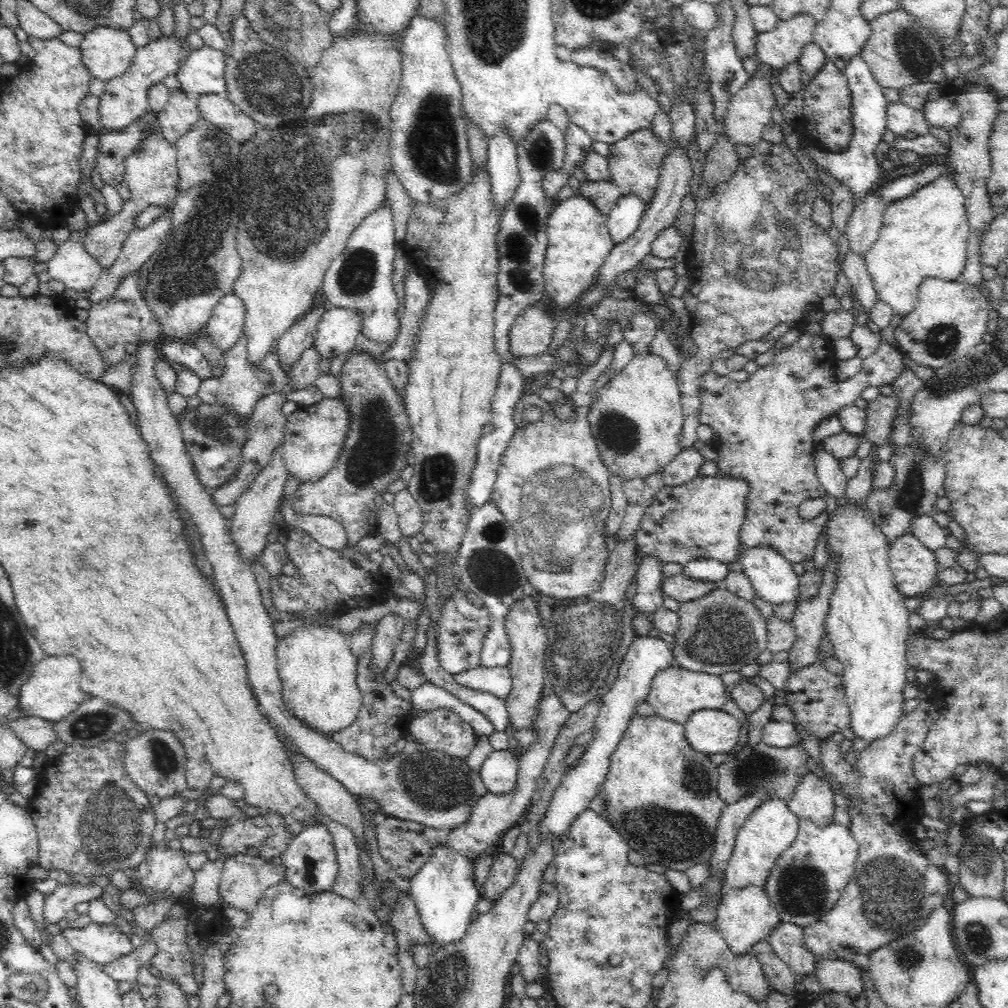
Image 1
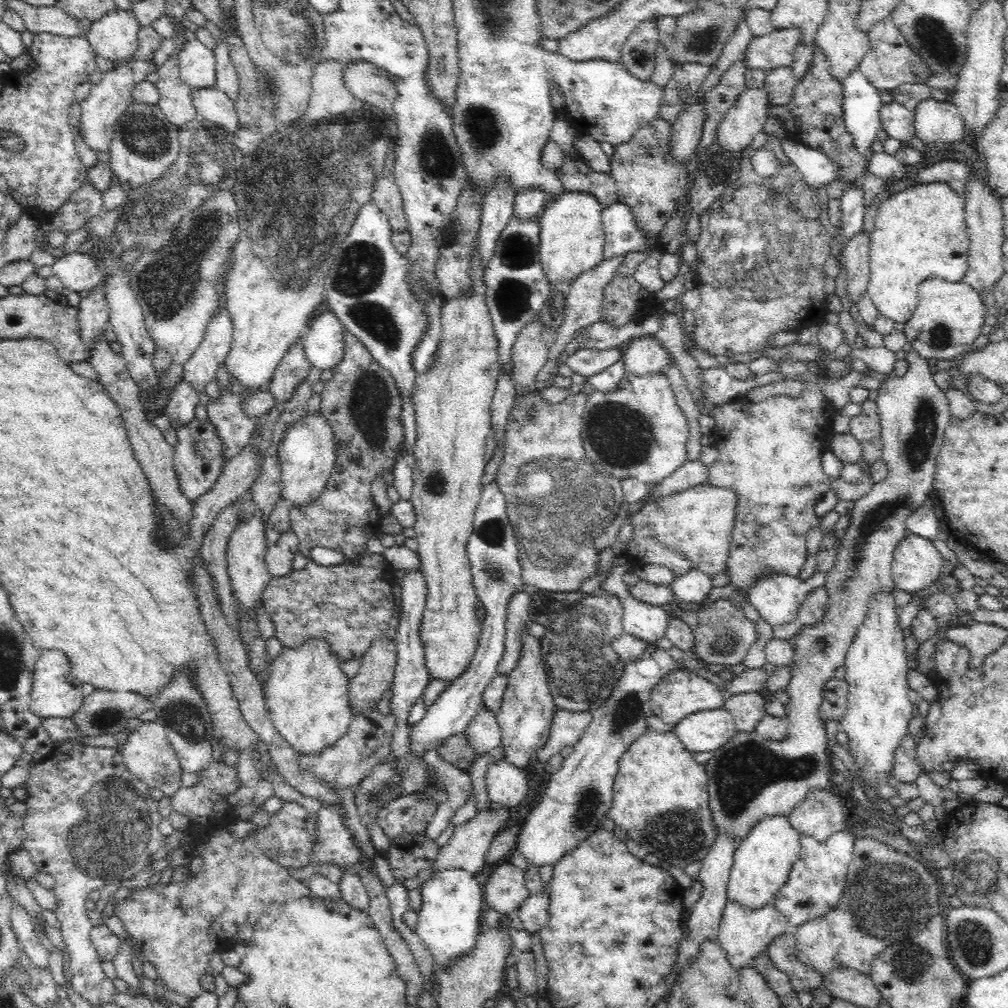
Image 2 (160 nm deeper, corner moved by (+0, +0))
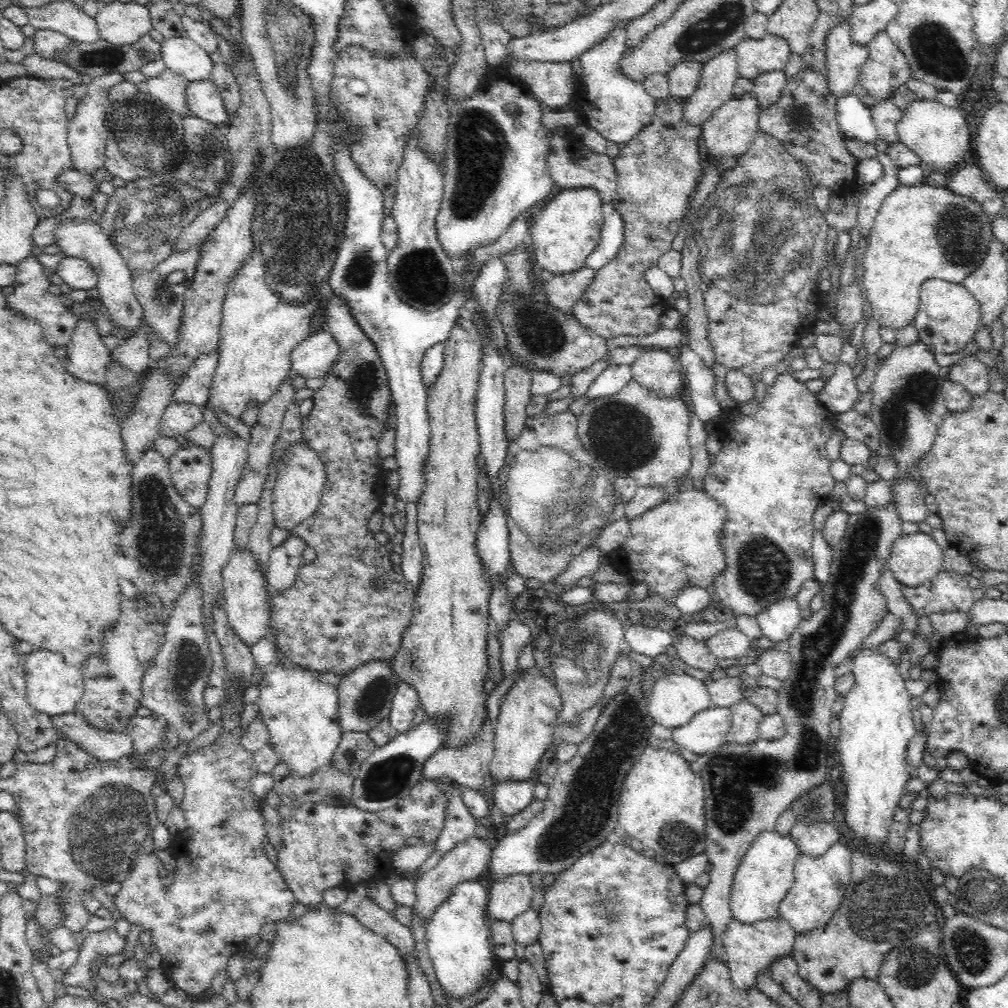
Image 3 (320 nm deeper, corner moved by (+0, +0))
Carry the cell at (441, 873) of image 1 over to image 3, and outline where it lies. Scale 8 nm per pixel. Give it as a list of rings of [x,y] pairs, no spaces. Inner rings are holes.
[[[462,881],[453,888],[451,895],[433,912],[425,924],[425,937],[430,958],[438,982],[446,995],[455,999],[464,999],[482,990],[489,970],[496,970],[494,965],[494,946],[491,940],[489,919],[487,918],[488,892],[479,881]]]

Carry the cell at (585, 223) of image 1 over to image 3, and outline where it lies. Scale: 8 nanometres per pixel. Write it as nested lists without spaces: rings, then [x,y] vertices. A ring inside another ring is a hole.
[[[574,188],[556,190],[551,199],[530,222],[529,233],[531,236],[530,248],[534,253],[533,260],[536,261],[536,269],[543,275],[562,275],[585,267],[588,256],[596,249],[603,227],[603,202],[595,188]]]

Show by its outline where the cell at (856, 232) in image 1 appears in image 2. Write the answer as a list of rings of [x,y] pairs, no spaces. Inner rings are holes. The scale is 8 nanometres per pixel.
[[[864,231],[856,232],[851,239],[844,241],[843,259],[848,273],[846,295],[849,302],[857,304],[867,295],[871,278],[869,264],[869,235]]]

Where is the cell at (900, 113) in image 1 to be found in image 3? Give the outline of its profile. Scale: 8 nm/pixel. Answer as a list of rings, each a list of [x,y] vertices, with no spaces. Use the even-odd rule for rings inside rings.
[[[892,99],[877,100],[870,108],[870,119],[876,129],[877,138],[886,144],[898,141],[896,124],[902,116],[902,111],[894,105]]]

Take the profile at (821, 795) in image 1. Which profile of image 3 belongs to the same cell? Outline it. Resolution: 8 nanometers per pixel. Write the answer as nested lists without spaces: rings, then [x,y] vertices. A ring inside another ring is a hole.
[[[826,821],[813,823],[796,823],[789,834],[796,843],[799,854],[810,855],[815,858],[824,854],[838,840],[838,832],[834,826]]]

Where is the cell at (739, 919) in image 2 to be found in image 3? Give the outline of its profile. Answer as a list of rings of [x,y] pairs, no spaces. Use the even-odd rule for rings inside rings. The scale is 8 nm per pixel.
[[[782,917],[764,919],[752,924],[730,919],[721,934],[721,939],[727,952],[726,965],[729,968],[731,981],[744,992],[754,988],[758,976],[768,973],[770,965],[773,965],[775,960],[791,954],[796,935],[797,932]]]

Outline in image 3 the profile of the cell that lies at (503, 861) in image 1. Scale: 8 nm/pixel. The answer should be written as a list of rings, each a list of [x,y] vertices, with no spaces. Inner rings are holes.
[[[515,874],[494,881],[488,894],[487,918],[511,923],[530,908],[534,889],[529,876]]]

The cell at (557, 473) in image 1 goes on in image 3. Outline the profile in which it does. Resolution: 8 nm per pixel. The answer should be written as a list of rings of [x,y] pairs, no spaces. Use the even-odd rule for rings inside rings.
[[[563,411],[557,415],[548,417],[548,415],[541,414],[537,417],[528,417],[525,420],[525,427],[523,431],[520,432],[519,436],[516,436],[516,440],[513,440],[509,444],[507,449],[505,460],[505,472],[504,479],[505,481],[505,490],[507,494],[507,503],[508,507],[507,513],[504,513],[504,519],[506,519],[506,525],[509,531],[508,536],[508,546],[511,564],[518,571],[518,574],[521,574],[524,578],[536,578],[536,580],[542,580],[542,582],[550,582],[550,580],[556,579],[556,576],[560,575],[560,572],[564,571],[564,568],[568,567],[568,562],[580,554],[584,549],[586,549],[592,543],[592,540],[602,532],[602,530],[613,523],[612,518],[618,516],[618,520],[622,518],[622,510],[620,506],[616,508],[616,498],[615,491],[613,491],[612,482],[609,481],[610,474],[605,471],[603,468],[597,466],[593,461],[593,458],[588,454],[588,451],[581,446],[581,440],[577,435],[577,416],[570,413],[569,411]]]

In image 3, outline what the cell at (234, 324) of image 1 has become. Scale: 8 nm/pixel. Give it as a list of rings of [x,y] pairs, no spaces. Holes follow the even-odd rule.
[[[218,350],[200,355],[192,363],[180,386],[175,388],[171,402],[190,403],[203,406],[209,398],[213,376],[218,362]]]

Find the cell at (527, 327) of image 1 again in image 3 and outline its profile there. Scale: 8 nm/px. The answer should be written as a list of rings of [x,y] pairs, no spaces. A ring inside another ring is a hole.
[[[513,363],[505,372],[505,402],[503,406],[504,435],[510,444],[525,427],[526,405],[531,397],[531,373],[528,367]]]

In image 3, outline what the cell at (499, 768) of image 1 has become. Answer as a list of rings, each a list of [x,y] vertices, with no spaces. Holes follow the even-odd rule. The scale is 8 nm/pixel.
[[[504,780],[493,788],[496,806],[508,818],[524,812],[535,799],[531,781]]]

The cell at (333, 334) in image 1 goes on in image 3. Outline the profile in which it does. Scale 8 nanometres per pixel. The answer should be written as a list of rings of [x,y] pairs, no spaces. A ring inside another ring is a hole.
[[[320,330],[300,341],[290,356],[291,370],[302,378],[322,378],[339,355],[339,344],[329,332]]]

